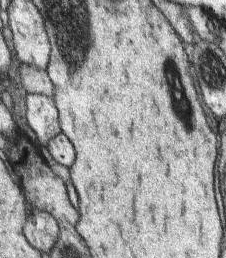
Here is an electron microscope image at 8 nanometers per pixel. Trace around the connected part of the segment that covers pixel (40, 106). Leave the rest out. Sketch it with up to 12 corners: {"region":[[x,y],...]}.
{"region":[[29,94],[27,124],[40,150],[61,132],[53,97]]}

